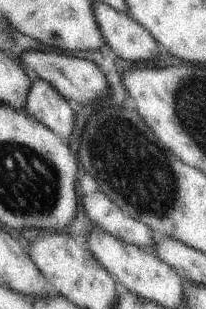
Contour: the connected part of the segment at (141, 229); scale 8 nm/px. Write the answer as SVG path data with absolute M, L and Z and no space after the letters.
M99 192L84 194L79 202L91 222L99 229L142 249L150 250L151 246L155 246L155 232L147 224L119 210L117 204L113 204L105 195Z

